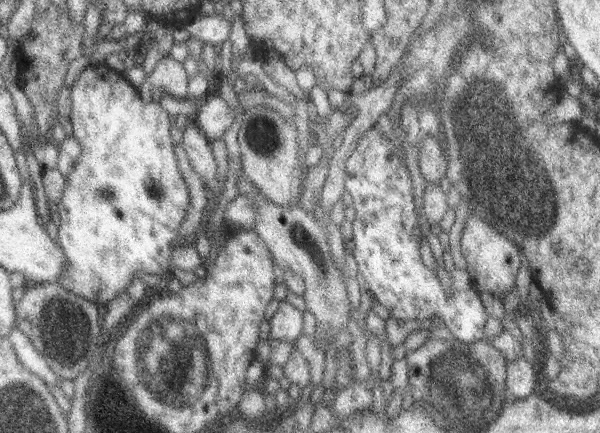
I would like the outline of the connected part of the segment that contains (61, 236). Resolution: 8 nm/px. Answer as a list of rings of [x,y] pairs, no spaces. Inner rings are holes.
[[[104,62],[91,63],[81,69],[73,80],[69,97],[70,112],[68,118],[71,124],[71,131],[73,132],[72,138],[77,141],[81,153],[79,159],[75,161],[75,165],[73,169],[71,169],[69,175],[64,177],[64,185],[59,202],[52,207],[57,210],[57,215],[59,215],[59,226],[56,227],[55,242],[56,245],[61,248],[64,255],[63,272],[61,272],[61,276],[57,278],[57,284],[61,289],[78,295],[85,301],[90,301],[103,309],[107,301],[115,299],[115,295],[126,291],[131,281],[136,278],[136,274],[159,274],[165,277],[170,272],[171,250],[173,245],[179,241],[177,229],[179,229],[185,217],[185,212],[189,206],[189,197],[173,153],[169,114],[158,102],[153,102],[151,100],[148,103],[144,103],[141,101],[138,90],[133,86],[130,77],[123,76],[121,73],[108,68]]]

